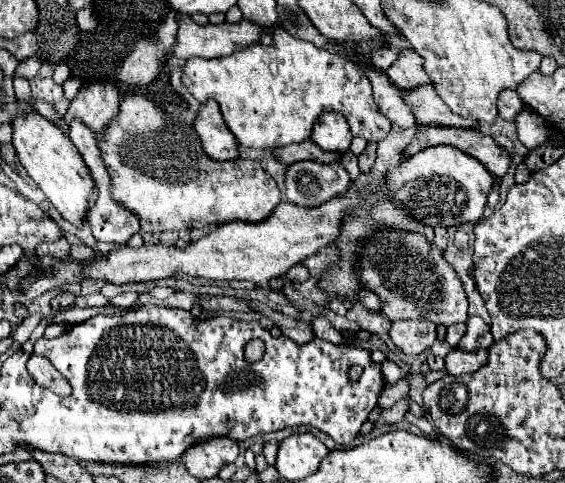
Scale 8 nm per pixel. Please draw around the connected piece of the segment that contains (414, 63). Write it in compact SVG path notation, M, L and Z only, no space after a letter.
M403 49L397 61L385 73L403 91L415 89L423 83L431 83L431 79L423 71L423 57L415 49Z

